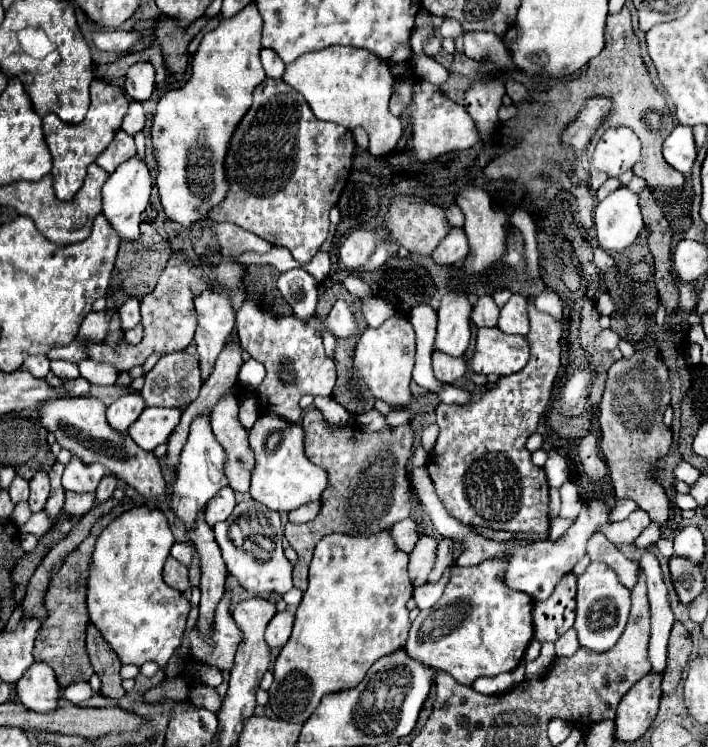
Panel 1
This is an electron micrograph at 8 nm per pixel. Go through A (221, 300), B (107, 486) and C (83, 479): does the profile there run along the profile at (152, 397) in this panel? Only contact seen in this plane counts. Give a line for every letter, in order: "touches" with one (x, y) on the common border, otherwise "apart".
A: touches (199, 367)
B: apart
C: apart

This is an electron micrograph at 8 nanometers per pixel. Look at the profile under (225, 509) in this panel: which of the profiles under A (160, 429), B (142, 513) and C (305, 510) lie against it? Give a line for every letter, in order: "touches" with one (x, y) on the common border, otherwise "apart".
A: apart
B: apart
C: apart

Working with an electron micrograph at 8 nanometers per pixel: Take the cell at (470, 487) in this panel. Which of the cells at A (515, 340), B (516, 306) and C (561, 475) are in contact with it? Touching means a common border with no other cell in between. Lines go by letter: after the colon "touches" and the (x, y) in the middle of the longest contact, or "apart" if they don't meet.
A: touches (525, 364)
B: touches (528, 319)
C: touches (546, 477)

